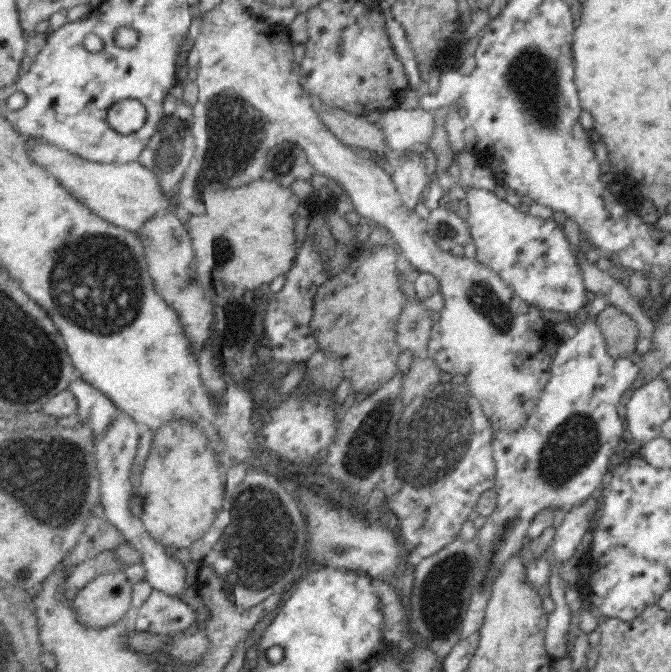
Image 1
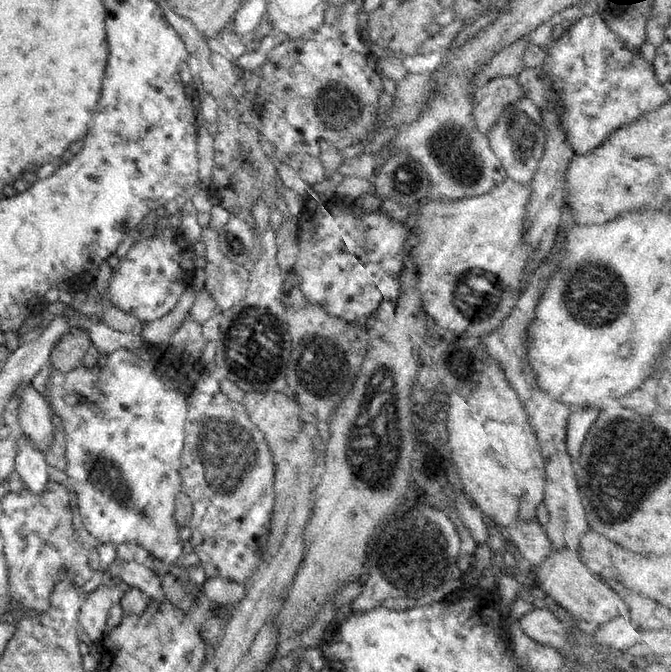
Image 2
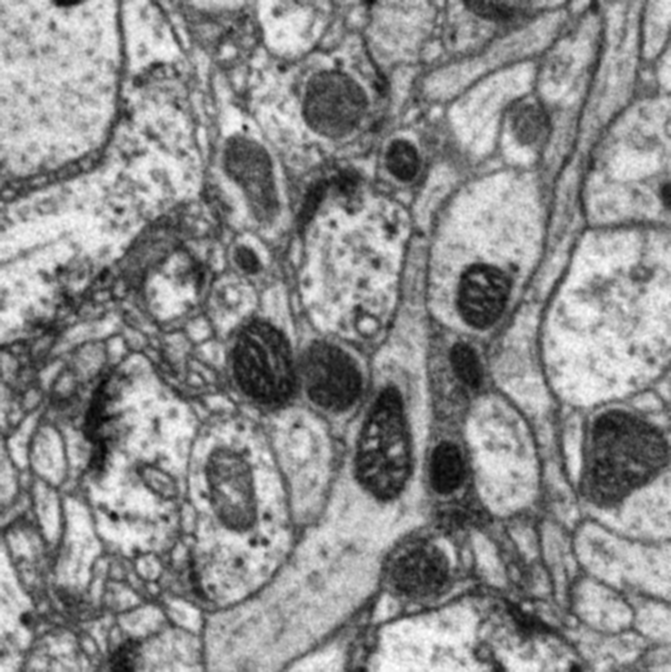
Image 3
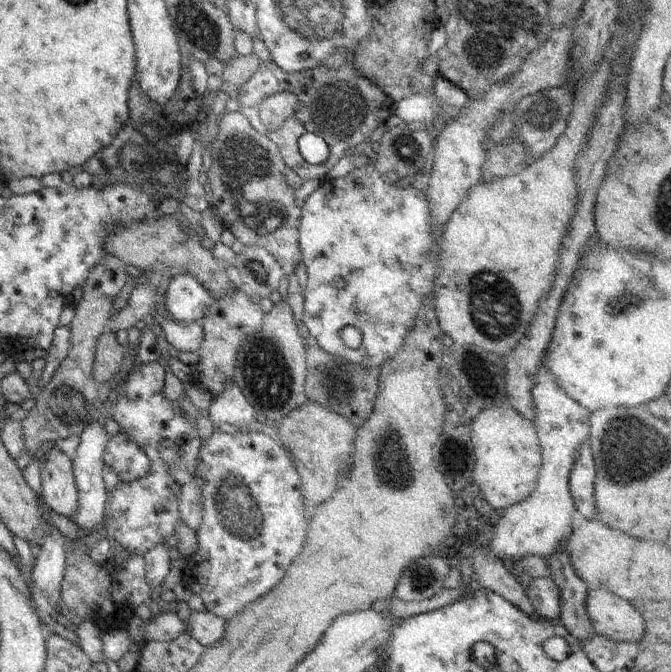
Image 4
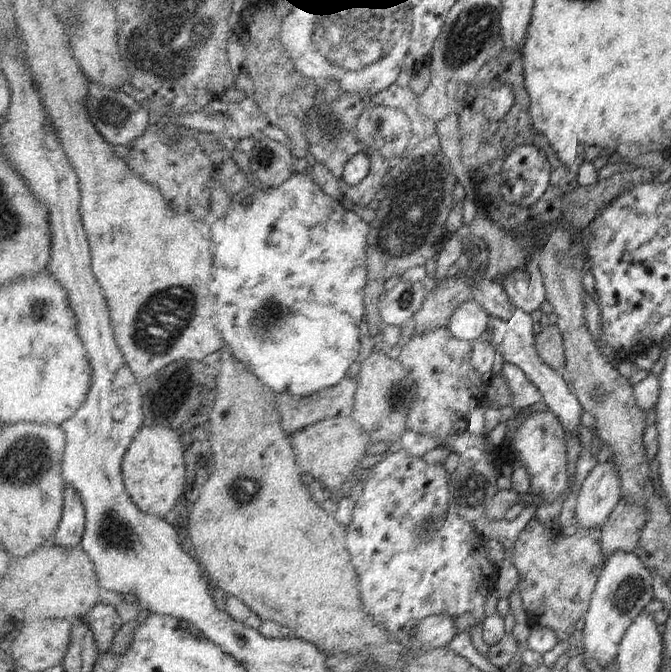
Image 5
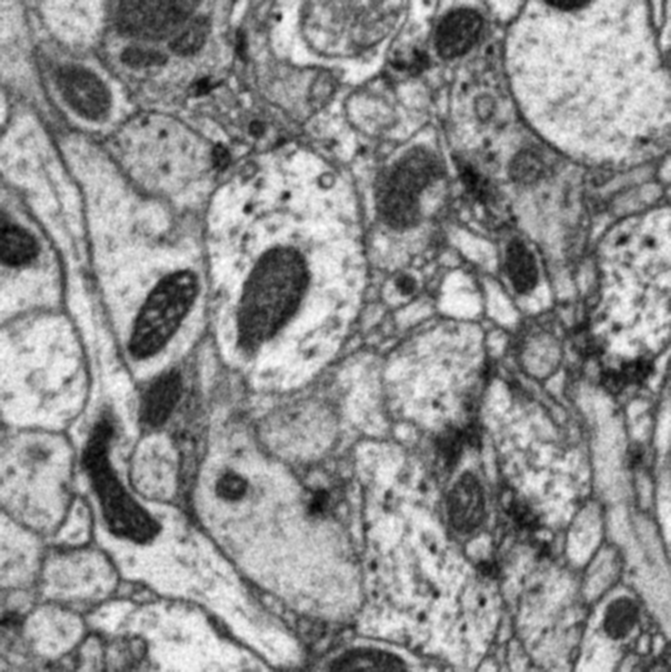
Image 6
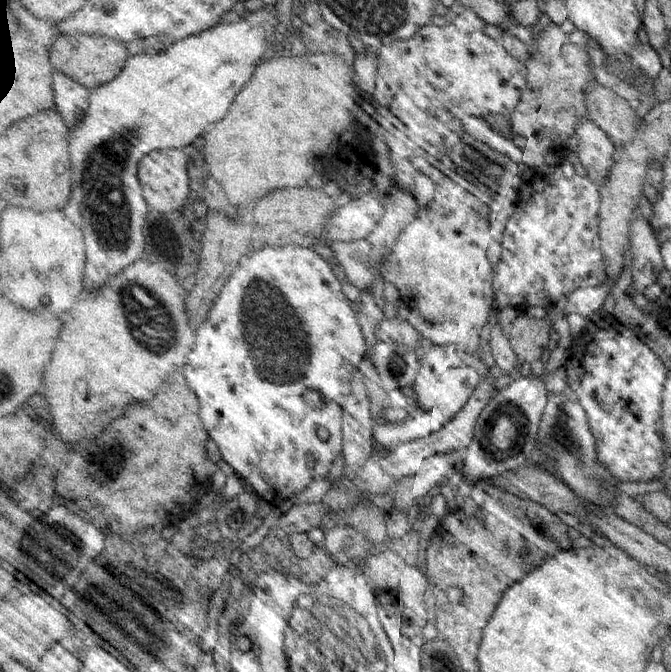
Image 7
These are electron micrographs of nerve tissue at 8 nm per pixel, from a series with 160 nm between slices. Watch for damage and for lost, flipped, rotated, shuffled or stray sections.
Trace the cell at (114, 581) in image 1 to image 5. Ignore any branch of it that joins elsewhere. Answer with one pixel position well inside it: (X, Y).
(42, 646)

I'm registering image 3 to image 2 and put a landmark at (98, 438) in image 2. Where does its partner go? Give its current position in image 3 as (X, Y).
(104, 445)

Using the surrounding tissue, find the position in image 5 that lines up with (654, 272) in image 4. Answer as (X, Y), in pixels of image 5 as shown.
(16, 270)

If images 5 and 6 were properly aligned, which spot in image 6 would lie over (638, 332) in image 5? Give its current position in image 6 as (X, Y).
(643, 337)

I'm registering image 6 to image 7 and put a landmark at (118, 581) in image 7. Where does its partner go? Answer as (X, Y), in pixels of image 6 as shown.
(139, 51)

